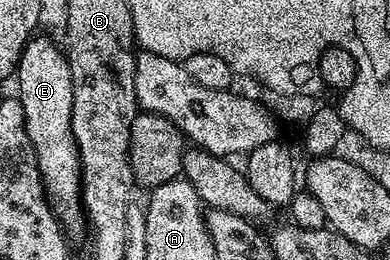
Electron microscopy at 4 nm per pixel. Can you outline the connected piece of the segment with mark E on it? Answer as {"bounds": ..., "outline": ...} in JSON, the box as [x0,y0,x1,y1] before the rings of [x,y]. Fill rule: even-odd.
{"bounds":[16,33,87,236],"outline":[[[43,33],[35,34],[24,45],[22,56],[18,58],[16,80],[18,91],[16,97],[24,109],[28,137],[32,141],[32,149],[38,158],[38,170],[42,172],[42,184],[46,186],[46,200],[57,215],[67,236],[83,234],[87,226],[85,214],[82,210],[82,166],[78,156],[78,146],[72,133],[72,73],[70,63],[66,60],[65,50],[58,47]]]}

